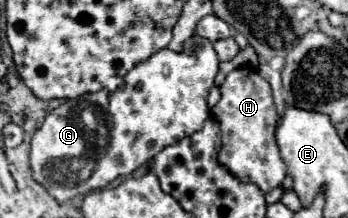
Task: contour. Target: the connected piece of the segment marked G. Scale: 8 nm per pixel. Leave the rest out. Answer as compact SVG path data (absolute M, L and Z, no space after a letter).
M200 36L188 38L182 52L172 52L168 48L156 52L146 62L134 66L126 76L114 76L100 92L82 94L78 98L62 102L58 108L48 112L30 142L30 166L32 176L46 192L60 200L72 200L84 196L92 190L100 190L120 176L132 174L144 162L152 160L166 146L174 146L186 136L198 132L210 118L210 108L206 104L208 92L214 84L218 72L218 58L212 42Z

